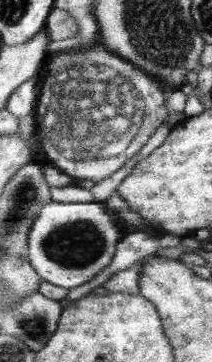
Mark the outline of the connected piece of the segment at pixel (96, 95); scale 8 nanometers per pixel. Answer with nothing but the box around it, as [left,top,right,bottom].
[26,42,171,182]

